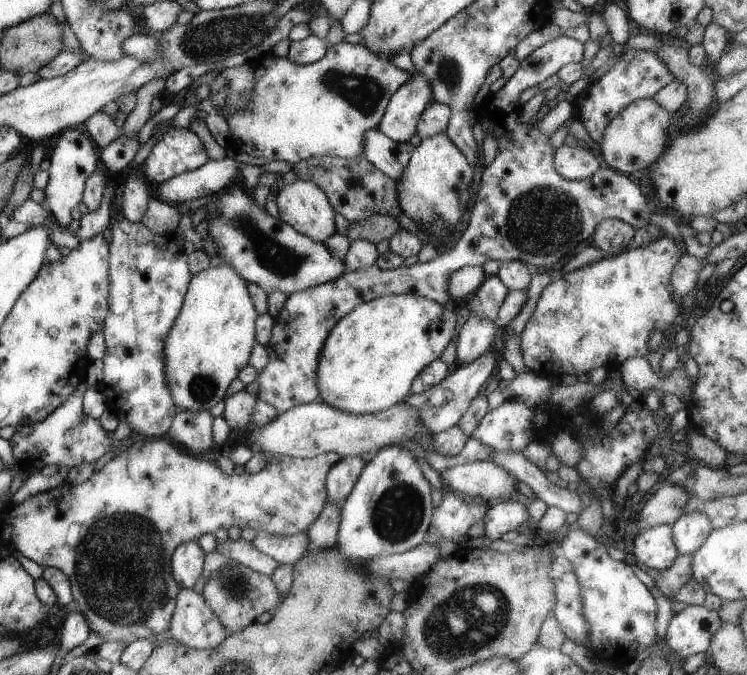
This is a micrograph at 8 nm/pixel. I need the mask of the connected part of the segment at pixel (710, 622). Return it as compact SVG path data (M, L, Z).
M688 606L676 613L668 630L665 644L680 658L707 652L712 636L722 622L716 611L701 606Z

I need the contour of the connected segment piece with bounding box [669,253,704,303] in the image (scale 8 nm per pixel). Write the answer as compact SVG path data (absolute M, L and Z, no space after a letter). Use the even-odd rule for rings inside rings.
M685 254L676 262L675 268L672 270L669 288L671 298L676 303L681 303L680 300L696 285L698 274L704 267L701 260Z

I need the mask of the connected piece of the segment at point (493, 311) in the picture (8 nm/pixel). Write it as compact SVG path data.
M488 275L488 278L474 293L474 298L465 313L470 315L476 313L477 317L496 321L498 310L509 294L508 288L502 283L502 280L497 275Z

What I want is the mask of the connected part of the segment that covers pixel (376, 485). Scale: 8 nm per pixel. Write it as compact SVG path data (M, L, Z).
M399 445L383 447L366 462L354 489L340 506L337 550L352 565L360 565L381 555L404 553L425 542L426 532L433 516L431 485L422 473L415 457L414 454Z

